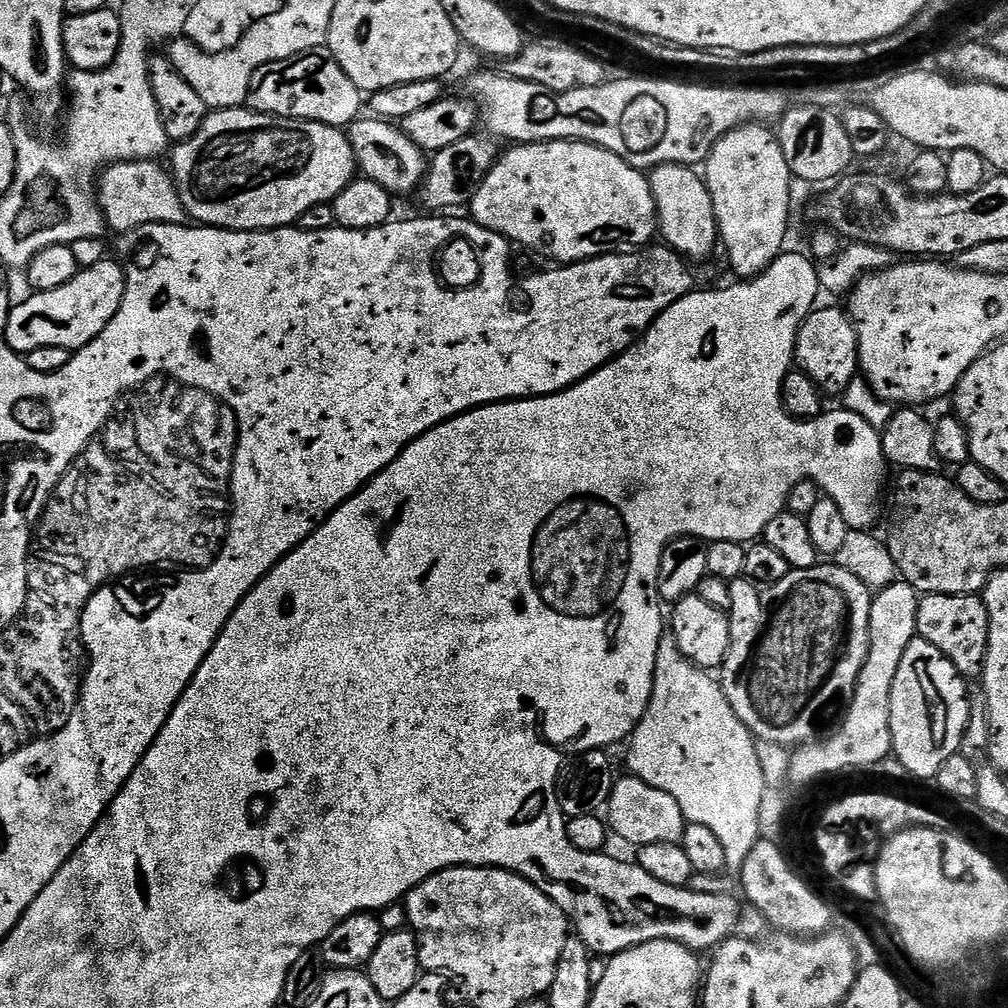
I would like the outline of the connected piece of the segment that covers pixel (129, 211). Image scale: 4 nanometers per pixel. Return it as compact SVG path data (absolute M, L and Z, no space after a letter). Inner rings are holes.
M126 160L109 165L98 178L98 199L104 212L107 227L116 234L124 235L144 225L178 225L189 221L185 204L178 194L171 173L151 160Z

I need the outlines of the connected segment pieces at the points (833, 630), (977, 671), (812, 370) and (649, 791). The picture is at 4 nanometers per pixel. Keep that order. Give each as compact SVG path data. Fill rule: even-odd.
M820 562L814 568L789 570L786 578L782 578L782 582L774 582L773 584L755 584L753 580L741 578L731 581L728 589L732 603L728 626L730 642L728 643L728 653L722 665L722 673L724 672L722 683L724 693L734 710L734 714L738 714L740 721L749 728L757 741L785 746L817 743L845 715L847 708L852 704L858 674L862 674L862 666L866 662L870 650L870 606L872 605L873 593L850 570L840 568L835 562Z
M921 595L916 615L916 635L930 642L930 646L938 646L938 650L942 650L942 654L954 662L961 676L976 678L983 673L988 649L988 611L979 595Z
M820 306L804 319L802 326L798 330L798 338L796 339L796 359L794 364L799 371L805 372L820 389L828 394L831 394L831 392L842 394L846 390L846 386L850 386L850 382L857 379L860 366L860 355L858 354L856 325L853 324L852 317L848 315L843 307L823 308L823 306Z
M624 774L617 779L606 805L607 812L606 820L611 831L615 835L617 832L628 844L680 844L684 839L686 821L682 814L682 806L678 806L678 802L674 802L674 798L666 794L666 790L654 790L654 786L642 782L634 775Z

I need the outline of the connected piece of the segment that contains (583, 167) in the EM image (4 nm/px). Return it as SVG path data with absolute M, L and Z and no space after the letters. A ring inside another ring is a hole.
M547 140L544 144L522 144L509 148L512 149L509 152L507 149L497 159L496 164L486 174L482 186L478 186L478 190L471 198L470 209L472 208L472 212L470 212L470 216L477 224L481 224L492 232L497 232L499 236L504 237L513 245L521 244L524 248L533 248L534 251L556 260L552 262L559 262L561 265L575 264L581 260L593 260L596 256L606 256L609 252L640 250L653 243L652 235L655 237L658 232L656 203L648 185L648 176L641 169L631 168L621 156L610 150L599 148L593 144L584 144L581 140Z

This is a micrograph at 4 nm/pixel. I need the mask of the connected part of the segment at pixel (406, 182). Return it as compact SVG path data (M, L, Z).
M357 118L348 125L346 135L354 150L357 169L363 179L378 182L393 197L408 196L424 183L429 157L404 133L399 123L379 118Z

